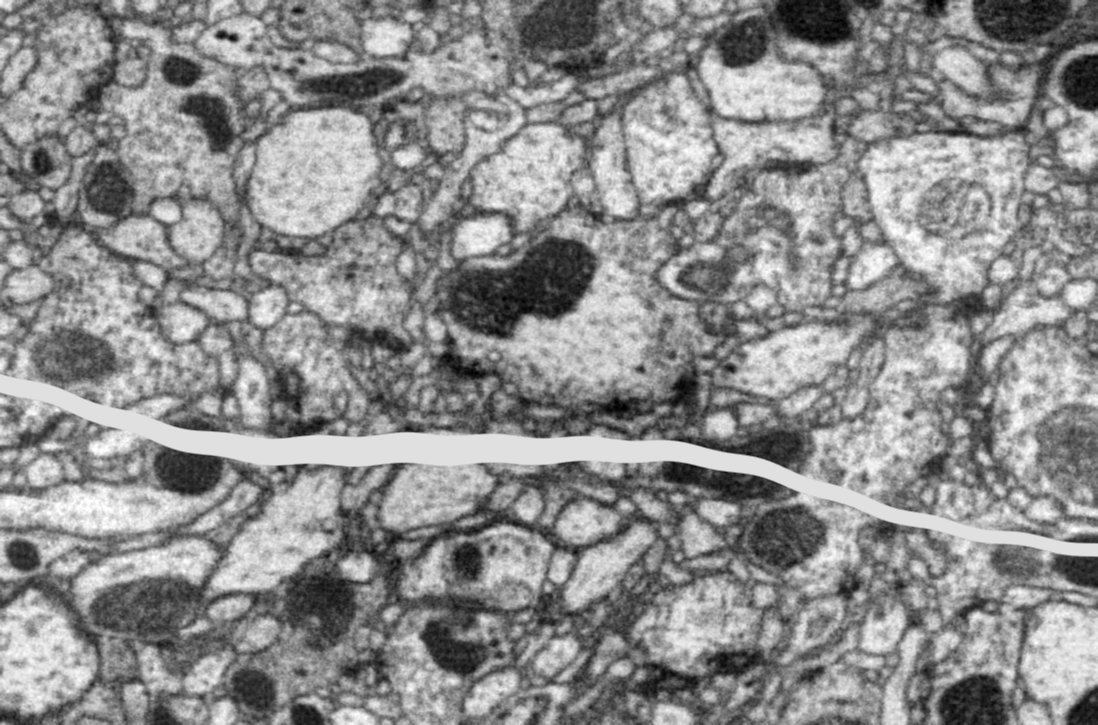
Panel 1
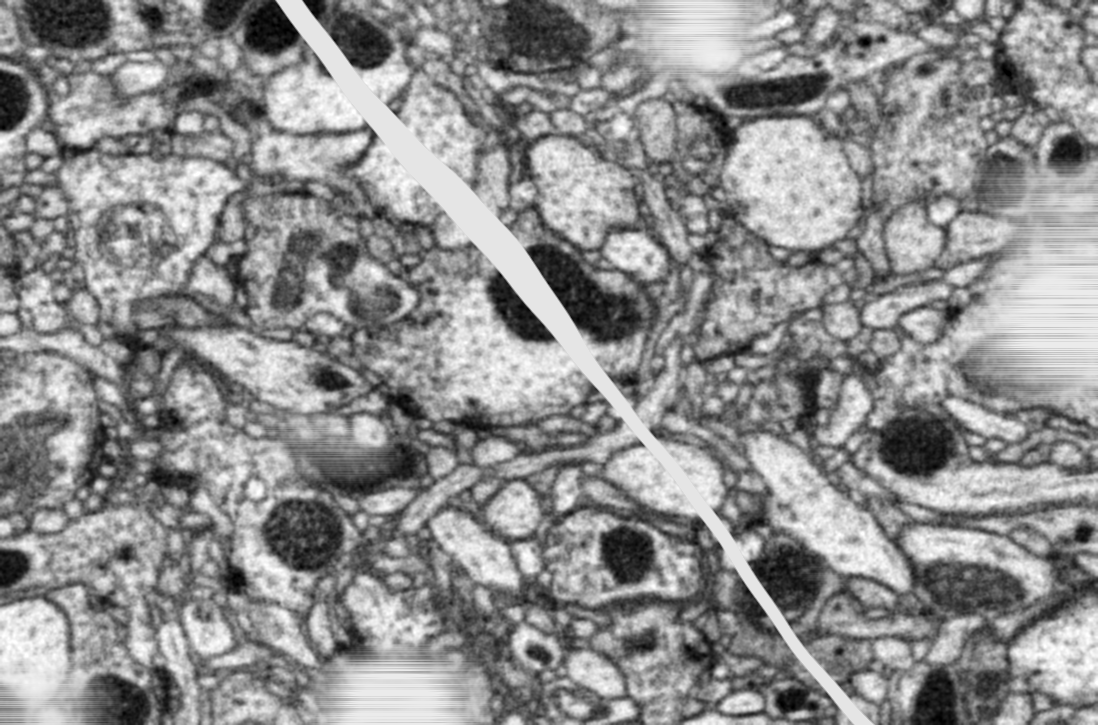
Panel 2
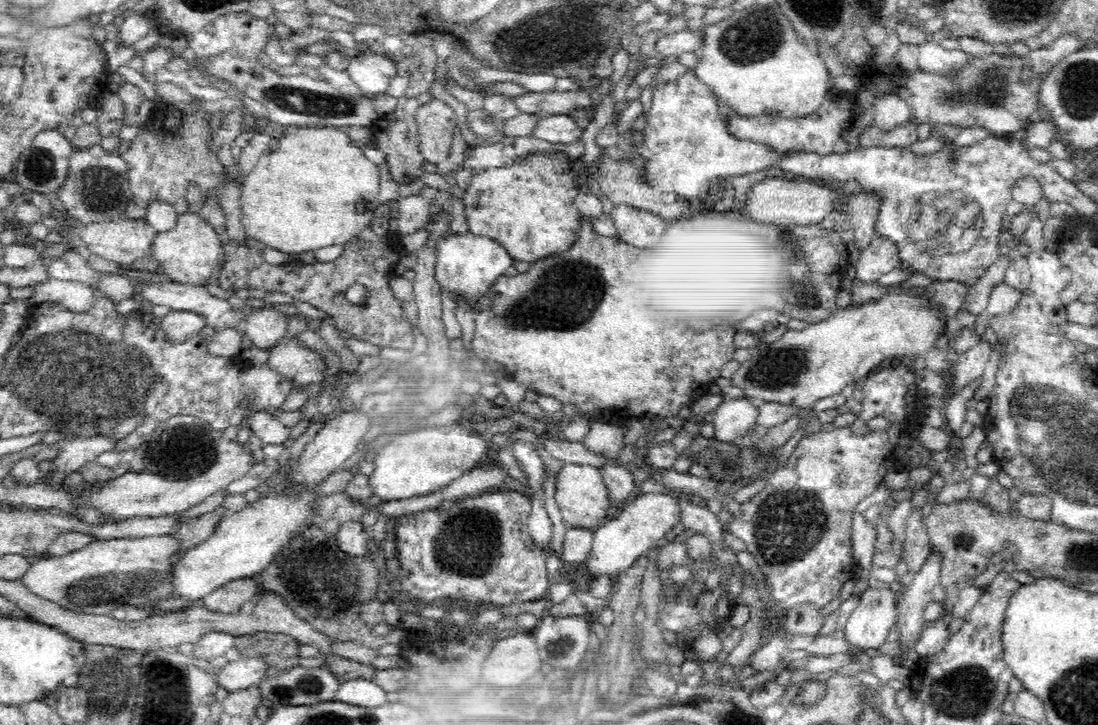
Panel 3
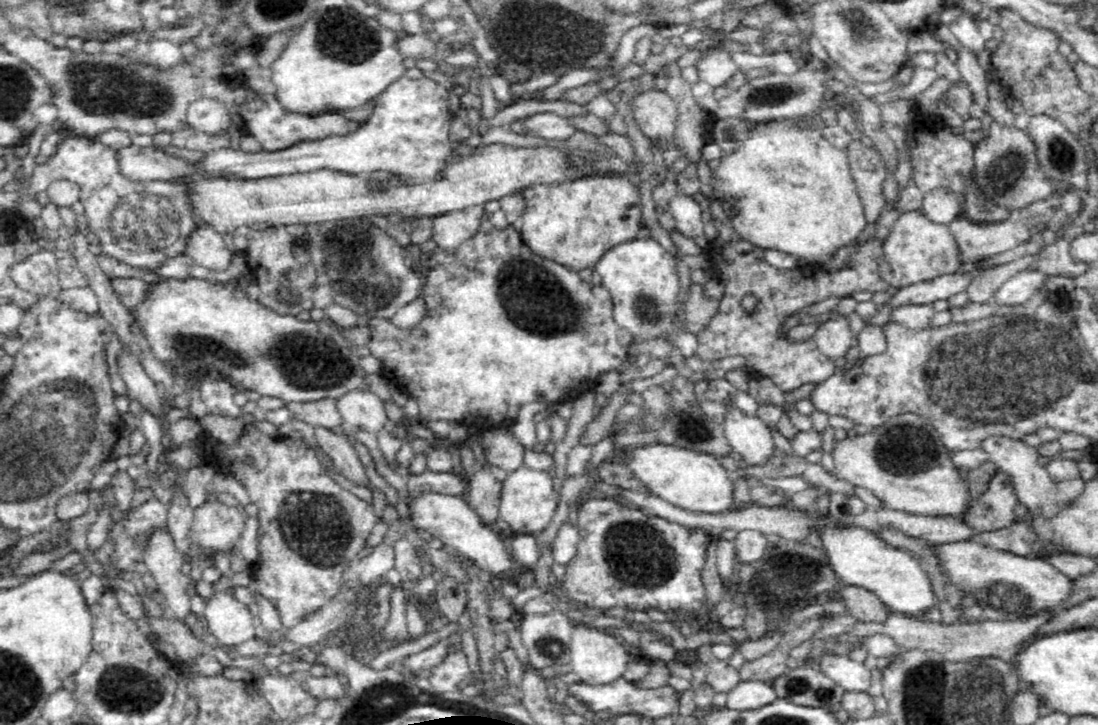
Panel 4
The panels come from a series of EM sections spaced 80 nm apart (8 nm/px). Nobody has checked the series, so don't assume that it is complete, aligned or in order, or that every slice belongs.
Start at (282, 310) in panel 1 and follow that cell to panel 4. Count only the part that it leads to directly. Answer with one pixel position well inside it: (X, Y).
(833, 339)

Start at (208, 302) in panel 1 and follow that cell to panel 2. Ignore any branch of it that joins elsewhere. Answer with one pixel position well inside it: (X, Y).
(884, 313)

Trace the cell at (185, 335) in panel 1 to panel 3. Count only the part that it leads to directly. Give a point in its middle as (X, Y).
(179, 328)

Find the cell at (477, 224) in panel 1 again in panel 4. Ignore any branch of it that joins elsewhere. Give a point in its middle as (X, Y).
(643, 277)

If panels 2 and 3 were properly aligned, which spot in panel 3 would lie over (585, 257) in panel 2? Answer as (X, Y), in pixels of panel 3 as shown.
(529, 263)

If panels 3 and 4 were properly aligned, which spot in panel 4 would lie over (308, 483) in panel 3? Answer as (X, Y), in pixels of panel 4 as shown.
(785, 492)

